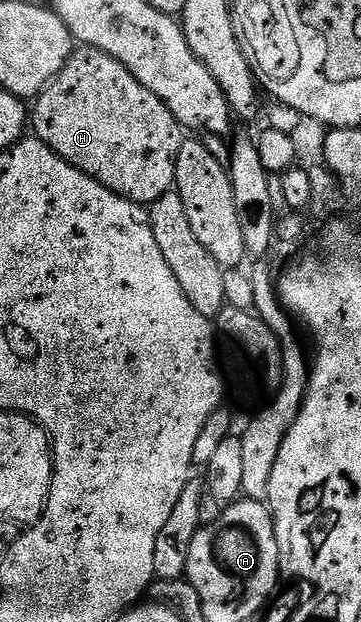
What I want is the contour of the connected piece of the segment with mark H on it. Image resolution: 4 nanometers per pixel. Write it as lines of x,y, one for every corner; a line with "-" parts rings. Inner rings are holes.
88,47
74,48
73,53
69,56
69,62
63,67
63,71
59,71
59,75
55,75
55,79
44,91
37,94
32,102
31,129
32,132
33,129
37,132
34,133
36,140
42,141
47,147
51,147
51,151
55,151
55,155
62,157
68,165
83,171
83,175
91,175
91,179
103,183
103,187
115,191
115,195
125,197
128,201
134,201
136,205
148,207
152,205
155,199
159,199
159,195
170,192
174,188
177,179
175,167
177,166
179,147
183,140
183,126
177,122
175,115
171,115
171,111
166,107
164,101
160,101
151,91
147,91
147,87
143,87
143,83
139,83
135,79
135,75
131,75
131,71
127,71
127,67
123,67
123,63
111,59
111,55
107,55
103,51

